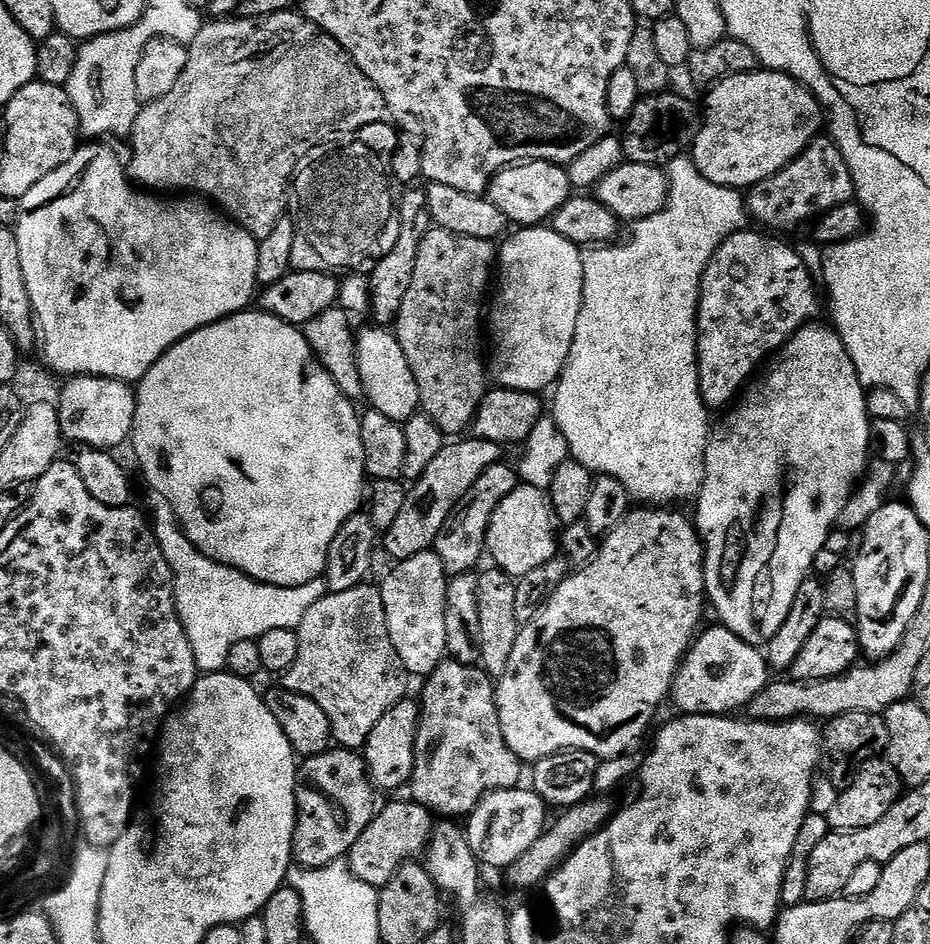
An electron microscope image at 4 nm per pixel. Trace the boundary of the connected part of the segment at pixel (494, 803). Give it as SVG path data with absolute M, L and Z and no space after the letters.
M528 786L487 792L482 802L478 802L475 810L466 817L470 850L474 850L481 865L488 867L489 864L492 868L507 870L514 862L518 862L518 858L522 858L522 854L526 854L526 850L530 850L530 846L534 846L534 842L538 842L550 820L547 811L549 809L542 797Z

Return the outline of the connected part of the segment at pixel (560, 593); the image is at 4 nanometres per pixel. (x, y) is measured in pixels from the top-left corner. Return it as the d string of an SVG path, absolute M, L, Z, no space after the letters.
M636 506L629 511L628 515L622 518L622 522L618 522L618 526L611 529L603 537L602 543L599 545L596 556L584 568L577 568L562 582L562 586L558 586L558 590L554 590L552 597L546 602L544 609L534 617L528 624L523 625L518 634L518 642L514 642L514 654L510 654L510 666L506 666L506 674L502 674L498 678L496 684L496 705L498 706L498 718L502 726L502 738L506 742L506 746L510 746L510 750L514 750L514 754L522 762L535 762L553 756L559 752L589 752L603 760L615 760L617 756L631 753L636 747L635 744L643 738L648 732L648 727L652 724L652 719L656 716L656 711L663 706L671 697L672 684L676 680L676 671L680 669L680 663L684 661L684 656L692 647L698 633L701 631L702 623L700 619L704 616L704 608L706 612L706 593L704 590L704 541L700 539L700 533L696 530L693 517L691 515L683 516L680 512L672 512L676 510L669 510L664 506Z

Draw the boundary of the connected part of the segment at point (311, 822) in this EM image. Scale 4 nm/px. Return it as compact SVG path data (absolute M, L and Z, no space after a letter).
M339 746L317 756L309 756L299 765L296 774L296 829L292 839L292 854L299 867L321 868L333 864L336 860L344 860L348 852L362 838L362 830L370 826L377 814L378 789L368 774L368 765L359 751Z

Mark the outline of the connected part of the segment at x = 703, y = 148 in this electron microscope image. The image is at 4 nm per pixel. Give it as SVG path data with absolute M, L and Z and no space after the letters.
M757 70L755 72L747 72L746 74L734 74L727 76L725 80L718 81L717 84L711 85L707 89L708 97L704 100L704 121L700 124L700 129L696 132L696 137L692 140L692 152L690 151L690 159L696 164L696 169L701 172L710 182L714 182L718 186L726 186L727 188L735 188L737 190L747 190L754 187L758 182L762 182L766 178L770 178L774 174L778 174L778 170L782 170L794 158L800 156L802 150L806 146L817 139L820 128L820 116L822 117L819 105L811 98L811 95L800 85L781 72L769 72L767 70Z

